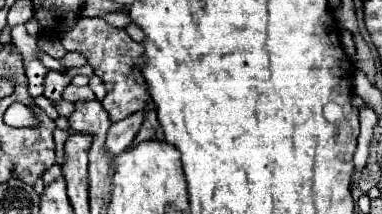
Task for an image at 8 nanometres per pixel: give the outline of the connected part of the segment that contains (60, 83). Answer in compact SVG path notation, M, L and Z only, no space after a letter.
M89 63L79 68L71 68L67 72L49 72L45 76L45 96L49 100L61 100L63 90L71 84L74 76L85 75L91 77L93 74L93 68Z

